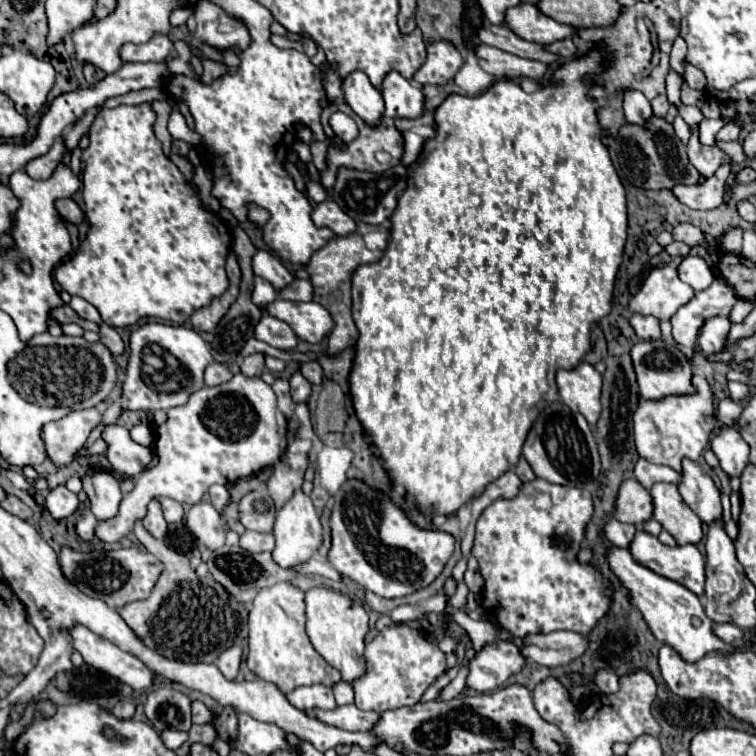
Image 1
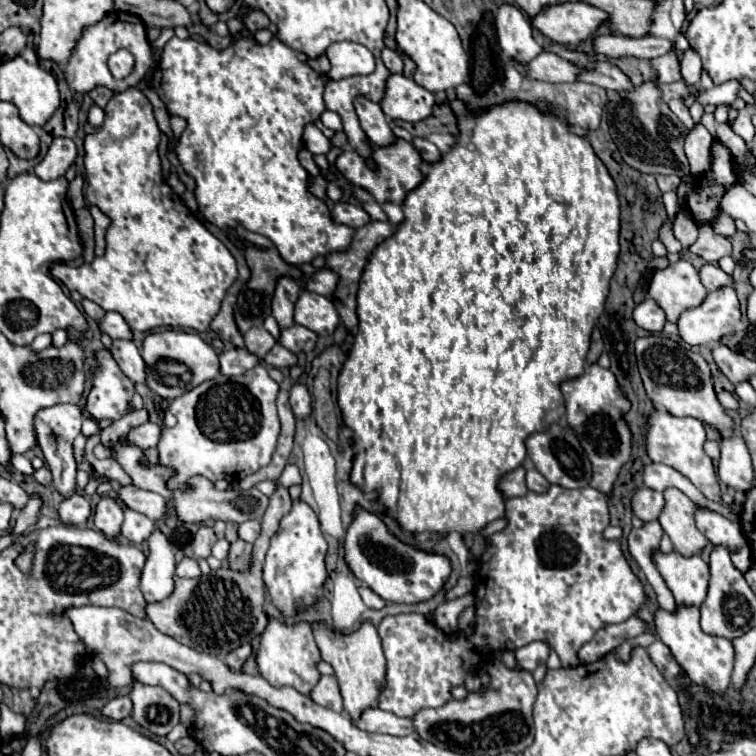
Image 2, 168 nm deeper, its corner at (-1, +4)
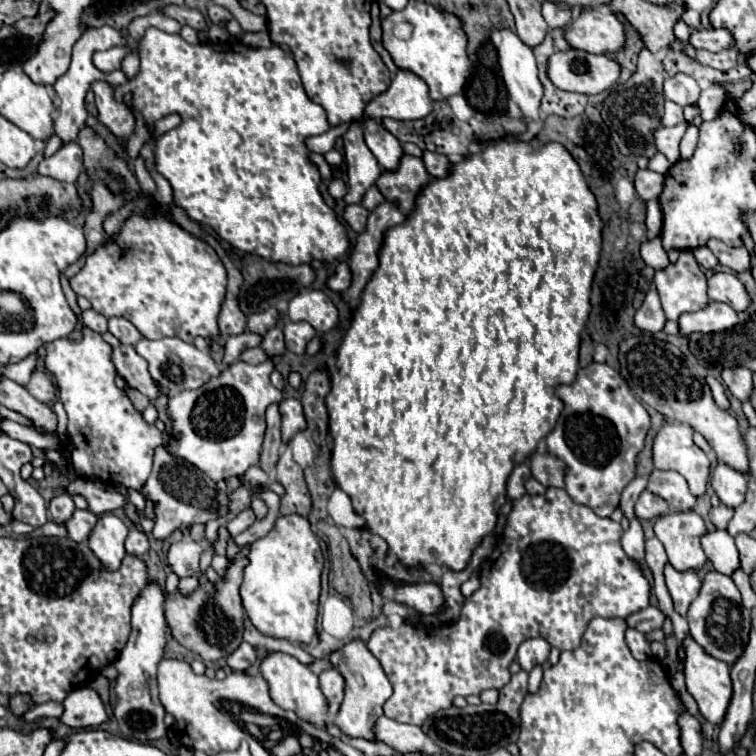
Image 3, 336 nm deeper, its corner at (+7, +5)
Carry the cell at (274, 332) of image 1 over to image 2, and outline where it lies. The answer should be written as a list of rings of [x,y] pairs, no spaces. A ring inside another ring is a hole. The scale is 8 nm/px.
[[[292,325],[282,331],[280,345],[284,345],[292,353],[308,353],[316,347],[318,335],[314,331],[308,331],[308,327],[302,325]]]

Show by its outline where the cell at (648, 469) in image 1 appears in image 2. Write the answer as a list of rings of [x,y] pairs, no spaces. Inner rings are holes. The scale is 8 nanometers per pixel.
[[[650,463],[644,467],[644,485],[654,489],[654,491],[664,491],[668,487],[676,487],[680,489],[686,497],[690,497],[698,507],[702,509],[710,509],[710,511],[716,511],[716,513],[724,513],[726,517],[734,519],[724,507],[720,507],[718,503],[714,501],[708,501],[694,485],[690,479],[686,479],[682,473],[678,473],[676,469],[668,467],[668,465],[662,465],[662,463]]]

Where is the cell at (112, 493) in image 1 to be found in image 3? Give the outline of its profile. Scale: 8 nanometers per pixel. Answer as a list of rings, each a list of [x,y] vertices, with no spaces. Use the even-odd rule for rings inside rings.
[[[108,512],[102,514],[94,524],[88,544],[92,552],[100,558],[100,562],[108,566],[108,570],[116,570],[116,566],[120,566],[122,558],[126,556],[124,550],[126,536],[128,536],[128,526],[118,516]]]

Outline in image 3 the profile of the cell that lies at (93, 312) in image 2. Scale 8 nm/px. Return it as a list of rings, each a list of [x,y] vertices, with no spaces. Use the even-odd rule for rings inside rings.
[[[84,310],[82,312],[82,324],[86,326],[86,328],[90,328],[90,330],[94,330],[94,332],[106,332],[108,330],[108,326],[106,326],[106,318],[102,316],[102,314],[98,314],[96,310]]]

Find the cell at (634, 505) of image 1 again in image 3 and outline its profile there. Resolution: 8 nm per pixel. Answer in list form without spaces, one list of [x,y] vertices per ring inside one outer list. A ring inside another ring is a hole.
[[[644,490],[636,502],[636,516],[640,520],[652,520],[654,516],[658,518],[660,514],[668,512],[668,504],[660,498],[660,496],[654,496],[652,492]]]

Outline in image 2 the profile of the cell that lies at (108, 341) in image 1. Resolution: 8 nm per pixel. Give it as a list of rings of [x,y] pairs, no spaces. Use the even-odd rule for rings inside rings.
[[[114,339],[112,347],[110,347],[112,357],[116,359],[118,367],[122,369],[122,373],[132,381],[132,383],[146,383],[146,375],[144,375],[144,359],[140,355],[140,349],[126,339]]]

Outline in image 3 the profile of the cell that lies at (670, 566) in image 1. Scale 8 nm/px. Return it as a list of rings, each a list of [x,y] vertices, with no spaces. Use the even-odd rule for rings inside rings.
[[[666,564],[664,568],[666,586],[670,590],[670,596],[674,600],[674,610],[682,616],[686,616],[688,606],[694,602],[694,598],[700,592],[700,578],[694,570],[678,572],[672,564]]]

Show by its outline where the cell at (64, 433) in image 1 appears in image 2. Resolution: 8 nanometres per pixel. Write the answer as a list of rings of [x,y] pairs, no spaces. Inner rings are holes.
[[[78,405],[46,407],[46,409],[40,409],[34,419],[34,429],[36,429],[40,449],[44,453],[44,459],[48,463],[50,471],[52,471],[52,479],[54,479],[52,485],[66,499],[68,499],[68,495],[76,493],[76,461],[72,455],[72,441],[80,435],[82,419],[84,419],[84,413]]]

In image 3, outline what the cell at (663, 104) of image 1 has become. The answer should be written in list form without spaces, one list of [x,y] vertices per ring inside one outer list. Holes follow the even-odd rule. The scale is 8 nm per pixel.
[[[676,74],[664,80],[664,96],[680,106],[696,104],[700,98],[700,84],[686,74]]]

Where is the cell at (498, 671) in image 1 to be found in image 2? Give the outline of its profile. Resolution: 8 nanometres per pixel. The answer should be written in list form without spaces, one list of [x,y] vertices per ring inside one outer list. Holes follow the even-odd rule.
[[[532,641],[532,643],[516,649],[514,653],[516,653],[516,659],[518,659],[518,667],[532,673],[538,665],[548,661],[550,645],[544,643],[544,641]]]

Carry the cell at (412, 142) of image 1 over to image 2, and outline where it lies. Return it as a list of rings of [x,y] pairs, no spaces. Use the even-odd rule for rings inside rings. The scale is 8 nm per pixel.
[[[414,137],[414,147],[420,151],[420,155],[422,155],[422,159],[430,165],[430,163],[436,163],[436,161],[440,161],[440,157],[442,157],[442,153],[438,151],[438,147],[434,145],[434,143],[430,143],[428,139],[422,139],[422,137]]]

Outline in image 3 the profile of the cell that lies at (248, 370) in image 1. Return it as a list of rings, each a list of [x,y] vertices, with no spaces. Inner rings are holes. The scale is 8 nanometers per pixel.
[[[272,308],[272,310],[266,310],[264,314],[252,314],[252,318],[248,318],[246,326],[250,332],[264,336],[270,330],[270,326],[276,324],[276,318],[278,318],[278,310]]]

